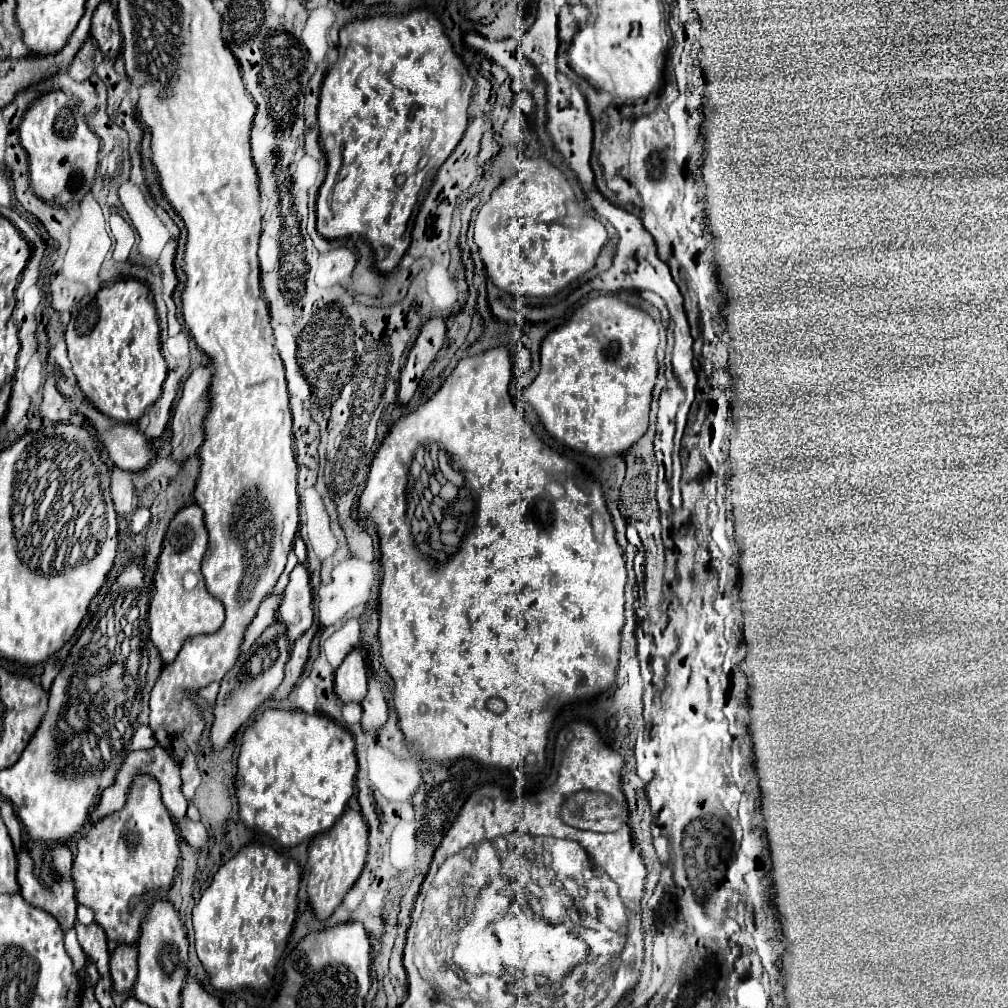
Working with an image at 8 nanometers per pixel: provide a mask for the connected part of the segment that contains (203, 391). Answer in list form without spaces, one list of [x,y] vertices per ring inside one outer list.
[[[198,367],[192,371],[192,375],[184,383],[182,397],[178,405],[174,407],[172,415],[172,459],[184,461],[192,453],[198,451],[198,447],[204,441],[202,421],[206,415],[206,395],[210,387],[212,369],[210,367]]]

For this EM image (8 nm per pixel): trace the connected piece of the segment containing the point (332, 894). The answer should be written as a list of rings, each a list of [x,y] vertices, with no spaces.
[[[346,809],[342,817],[322,835],[314,837],[310,843],[308,853],[308,865],[310,865],[310,877],[308,877],[308,897],[310,905],[320,921],[326,921],[334,909],[340,905],[348,889],[356,883],[356,879],[362,873],[362,867],[366,863],[366,851],[368,851],[368,825],[360,811]]]

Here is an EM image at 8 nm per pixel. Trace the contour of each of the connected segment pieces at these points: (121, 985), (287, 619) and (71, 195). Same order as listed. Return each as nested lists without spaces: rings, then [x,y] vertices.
[[[120,945],[110,955],[110,975],[114,981],[116,993],[124,993],[134,987],[136,975],[138,975],[136,961],[138,961],[136,945]]]
[[[302,563],[290,571],[288,585],[282,593],[282,603],[276,609],[276,619],[286,625],[290,643],[294,643],[312,625],[312,587],[310,575]]]
[[[50,91],[46,95],[42,95],[40,99],[36,99],[20,123],[20,143],[28,153],[30,187],[42,201],[46,201],[50,205],[78,205],[86,197],[86,193],[90,191],[90,187],[96,179],[100,139],[86,125],[76,97],[70,97],[64,91]]]

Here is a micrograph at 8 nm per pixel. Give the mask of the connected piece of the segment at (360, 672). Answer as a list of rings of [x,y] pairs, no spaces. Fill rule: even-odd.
[[[356,647],[346,655],[342,665],[336,671],[334,691],[342,703],[362,703],[368,693],[368,667],[362,647]]]

